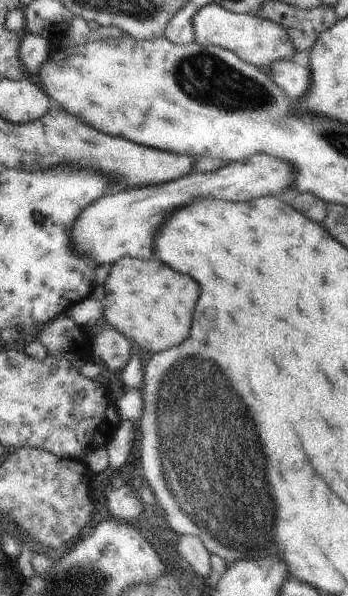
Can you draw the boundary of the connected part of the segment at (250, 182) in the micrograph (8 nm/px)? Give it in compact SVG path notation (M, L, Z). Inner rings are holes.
M252 155L244 161L230 163L218 173L202 175L192 173L178 181L146 187L146 189L130 189L124 193L116 193L114 197L102 197L100 201L88 205L74 223L74 231L70 233L72 251L80 257L90 257L99 267L106 263L116 264L116 261L130 255L138 259L152 259L152 229L158 229L164 219L172 217L170 213L192 199L198 197L218 197L228 201L248 201L264 195L274 195L285 199L291 194L292 185L296 179L296 169L292 163L270 157L270 155ZM76 241L76 245L74 245Z

